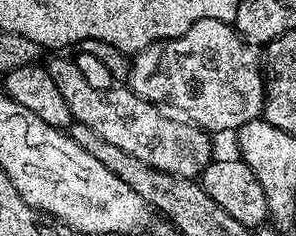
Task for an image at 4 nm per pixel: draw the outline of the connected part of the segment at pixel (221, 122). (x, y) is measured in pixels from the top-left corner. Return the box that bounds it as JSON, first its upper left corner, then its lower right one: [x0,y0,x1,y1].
[128,19,266,135]

